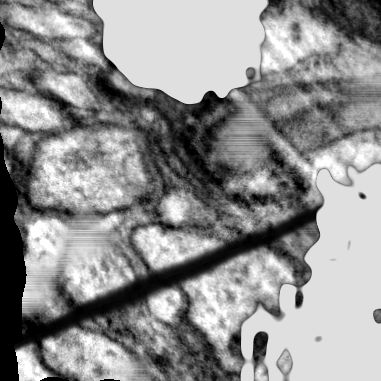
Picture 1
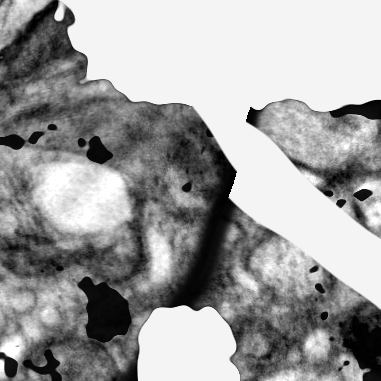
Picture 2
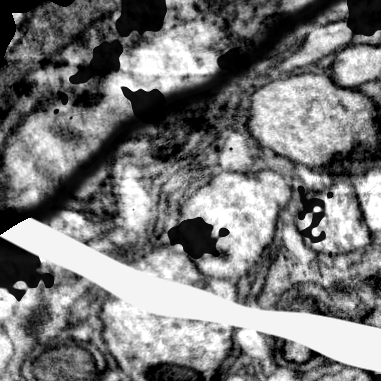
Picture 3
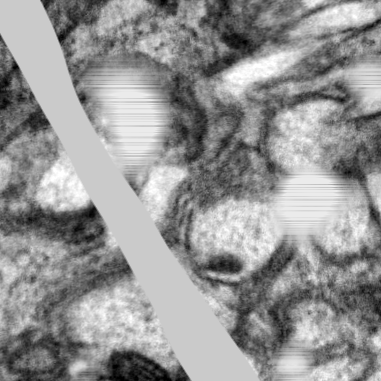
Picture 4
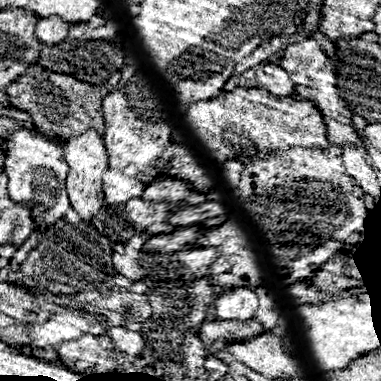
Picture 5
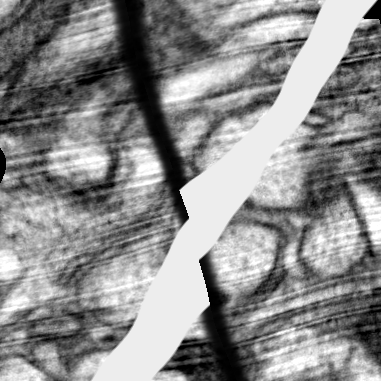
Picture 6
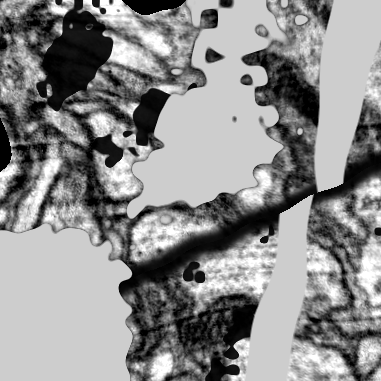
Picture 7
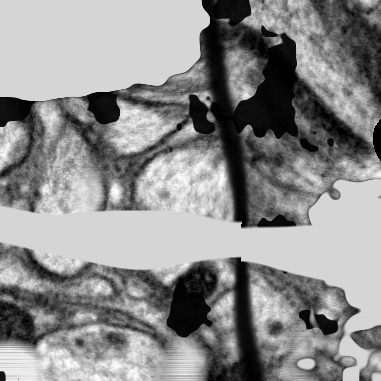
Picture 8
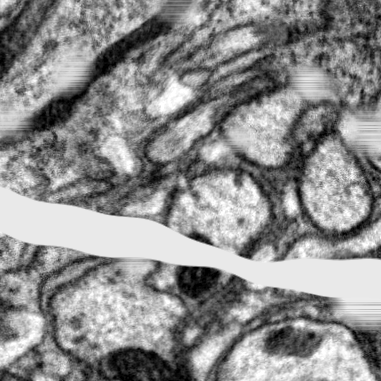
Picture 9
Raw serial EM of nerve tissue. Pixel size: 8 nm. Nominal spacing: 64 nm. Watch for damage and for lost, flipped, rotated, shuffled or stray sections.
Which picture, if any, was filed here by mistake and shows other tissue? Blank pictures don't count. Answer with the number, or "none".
5

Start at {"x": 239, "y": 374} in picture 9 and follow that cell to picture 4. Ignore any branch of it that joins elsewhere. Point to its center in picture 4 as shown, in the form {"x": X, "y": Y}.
{"x": 315, "y": 326}

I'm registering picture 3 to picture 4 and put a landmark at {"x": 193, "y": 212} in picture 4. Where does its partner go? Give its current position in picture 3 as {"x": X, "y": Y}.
{"x": 176, "y": 201}

